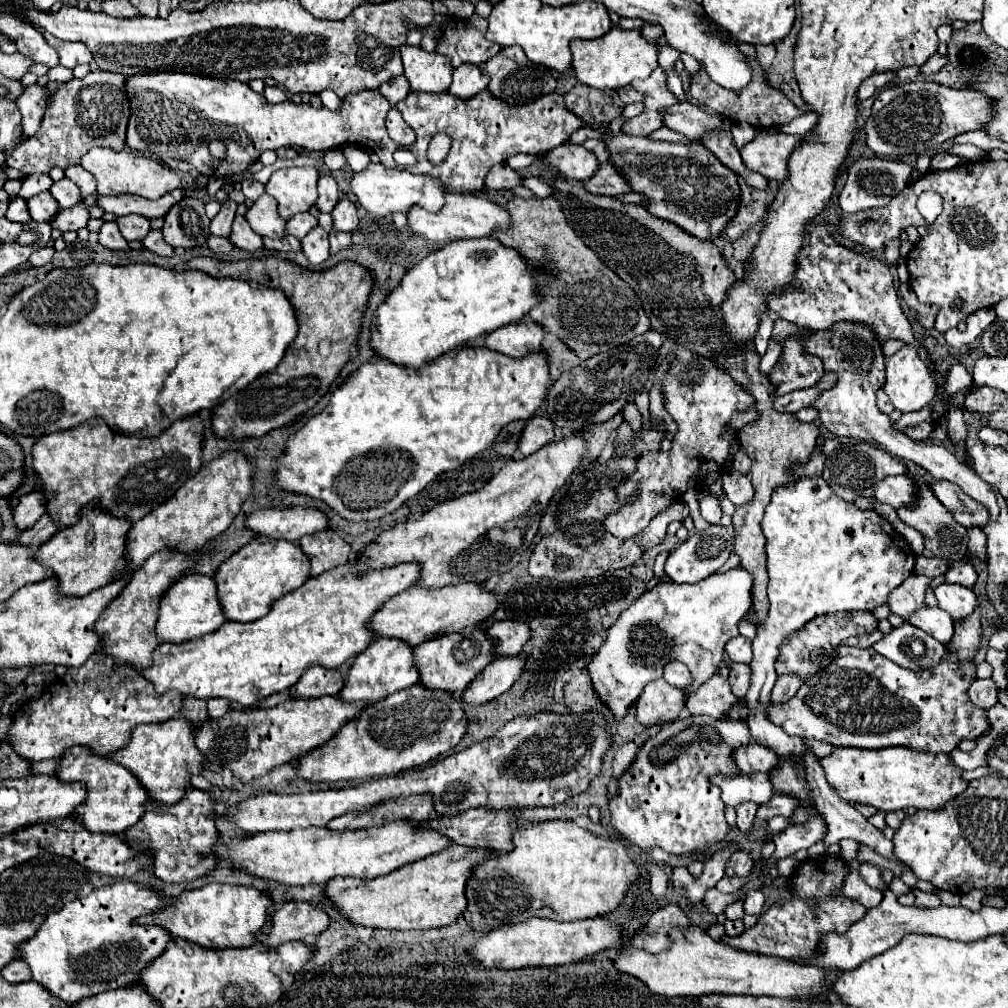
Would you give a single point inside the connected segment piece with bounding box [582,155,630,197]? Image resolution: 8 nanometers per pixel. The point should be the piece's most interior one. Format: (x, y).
(606, 181)

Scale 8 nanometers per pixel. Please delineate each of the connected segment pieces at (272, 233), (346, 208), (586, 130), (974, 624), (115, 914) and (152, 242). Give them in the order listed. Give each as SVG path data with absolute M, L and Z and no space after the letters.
M262 195L260 199L256 199L256 203L246 211L246 219L250 227L262 237L286 237L286 219L278 215L276 201L270 195Z
M340 199L332 211L334 229L342 233L354 233L358 229L358 209L350 199Z
M582 127L576 130L570 137L569 142L572 145L582 145L587 139L600 138L600 132L590 127Z
M976 609L968 619L954 625L954 637L952 637L952 649L956 649L958 659L972 659L976 655L976 649L982 639L980 629L980 609Z
M132 881L94 889L88 897L76 899L58 913L52 913L34 937L18 945L18 959L28 963L32 981L68 1005L102 991L134 985L148 961L160 957L166 949L170 933L158 925L134 925L132 921L142 911L152 913L160 907L160 893Z
M152 229L142 243L144 243L146 249L150 249L150 251L162 255L162 257L172 257L172 253L174 253L174 249L164 241L162 231L154 231L154 229Z

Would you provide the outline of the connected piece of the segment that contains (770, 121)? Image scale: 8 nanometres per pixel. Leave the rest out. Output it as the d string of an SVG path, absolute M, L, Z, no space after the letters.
M748 57L748 63L752 67L752 81L748 83L748 87L744 87L740 91L730 91L730 89L724 89L722 85L716 85L708 77L708 73L704 71L704 65L700 65L700 71L692 77L690 89L688 89L690 95L692 95L692 99L694 99L694 103L698 103L700 107L704 107L710 113L726 117L732 123L746 121L746 123L750 123L756 129L760 129L762 117L764 117L764 129L768 129L768 127L780 127L784 123L790 123L794 117L802 115L802 111L796 109L794 103L780 89L776 89L776 87L772 87L768 83L764 69L760 67L760 63L754 57Z

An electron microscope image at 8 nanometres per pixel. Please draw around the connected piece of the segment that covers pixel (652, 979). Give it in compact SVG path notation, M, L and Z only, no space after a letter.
M668 903L666 907L656 909L650 919L646 921L646 925L642 929L636 931L636 935L630 939L630 943L626 943L618 957L614 959L614 967L620 973L628 973L636 979L640 979L642 983L648 985L648 989L656 995L664 995L664 997L698 997L698 995L708 995L708 993L726 993L726 995L766 995L766 997L782 997L782 999L796 999L796 997L804 997L816 991L830 991L834 981L840 977L834 973L828 973L826 979L826 971L818 969L818 967L810 967L810 965L794 965L792 961L786 959L776 959L776 957L762 957L756 953L744 953L738 949L730 949L730 945L724 945L720 941L714 941L712 937L708 937L704 933L704 929L700 929L698 925L692 925L688 913L680 907L674 907L672 903Z

